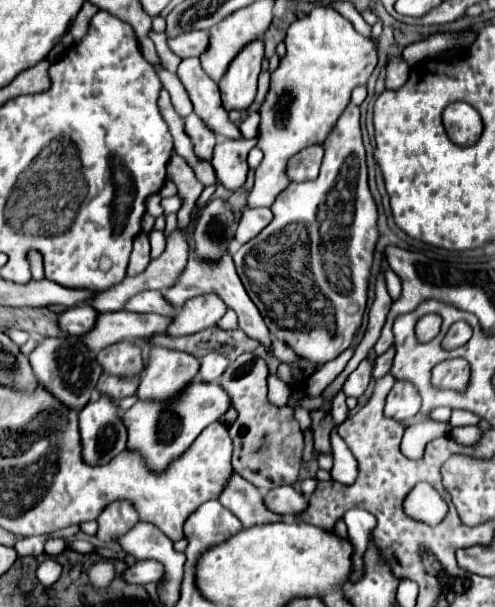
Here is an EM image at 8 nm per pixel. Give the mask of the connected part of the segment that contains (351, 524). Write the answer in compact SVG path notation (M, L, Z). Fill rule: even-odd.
M349 510L343 516L347 530L349 530L349 538L355 546L355 574L353 574L353 584L361 578L363 572L363 554L367 550L367 536L373 532L375 528L375 516L371 516L365 510Z

